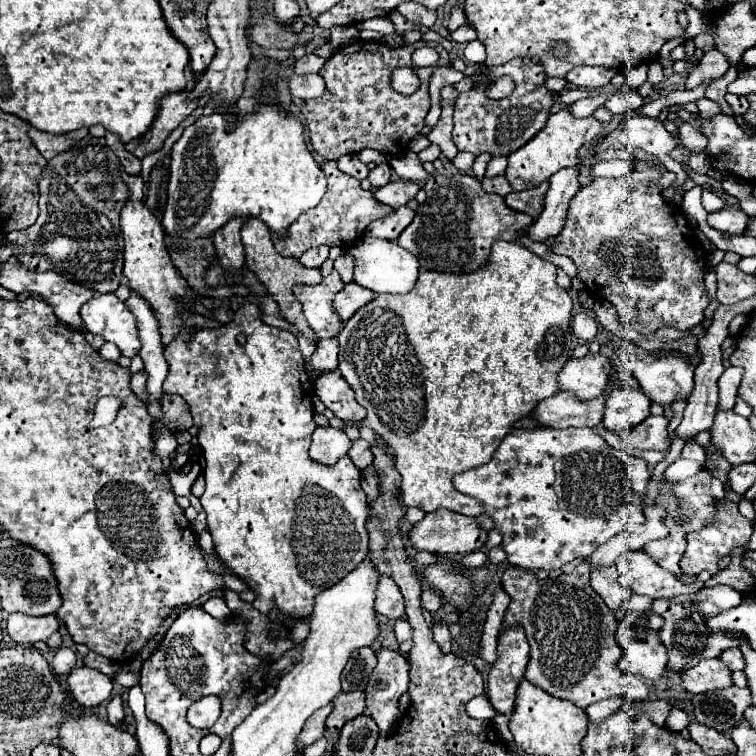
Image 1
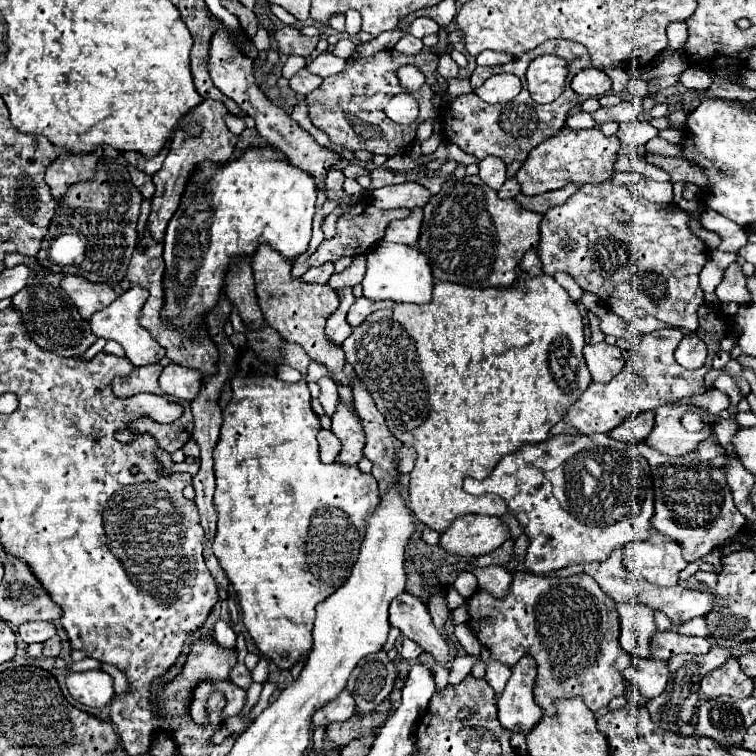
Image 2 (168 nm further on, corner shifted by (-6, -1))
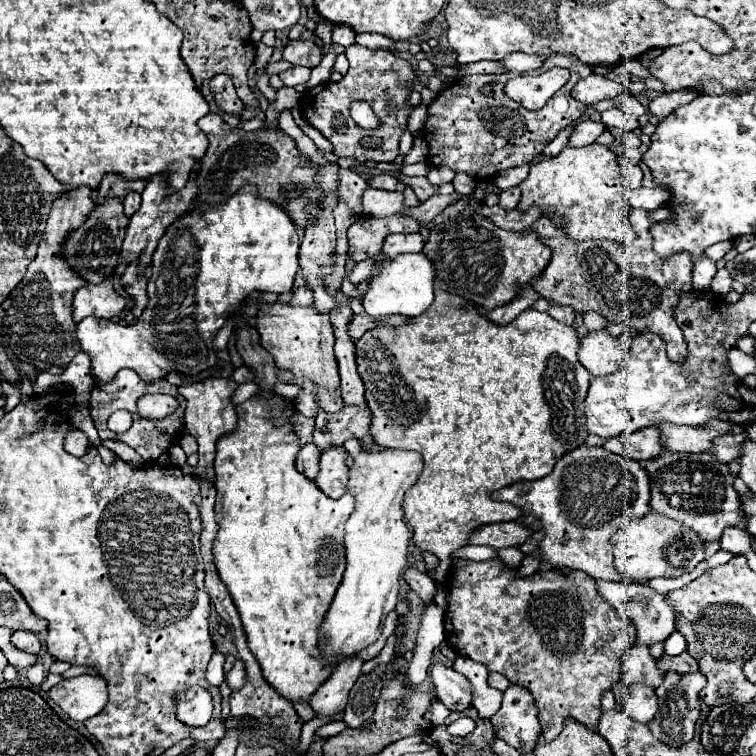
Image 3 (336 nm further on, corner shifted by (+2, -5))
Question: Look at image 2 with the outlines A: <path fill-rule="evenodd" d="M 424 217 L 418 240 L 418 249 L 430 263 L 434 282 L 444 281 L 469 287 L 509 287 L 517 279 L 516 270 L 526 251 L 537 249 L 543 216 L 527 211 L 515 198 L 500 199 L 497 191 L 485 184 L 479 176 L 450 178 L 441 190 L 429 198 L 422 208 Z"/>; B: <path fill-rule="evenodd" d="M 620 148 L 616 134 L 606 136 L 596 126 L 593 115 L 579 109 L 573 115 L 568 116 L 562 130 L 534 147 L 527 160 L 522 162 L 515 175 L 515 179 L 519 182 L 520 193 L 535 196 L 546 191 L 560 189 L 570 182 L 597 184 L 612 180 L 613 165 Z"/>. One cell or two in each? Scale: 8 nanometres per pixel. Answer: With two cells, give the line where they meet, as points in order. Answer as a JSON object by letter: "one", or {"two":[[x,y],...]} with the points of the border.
{"A":"one","B":{"two":[[565,126],[575,129],[595,126]]}}

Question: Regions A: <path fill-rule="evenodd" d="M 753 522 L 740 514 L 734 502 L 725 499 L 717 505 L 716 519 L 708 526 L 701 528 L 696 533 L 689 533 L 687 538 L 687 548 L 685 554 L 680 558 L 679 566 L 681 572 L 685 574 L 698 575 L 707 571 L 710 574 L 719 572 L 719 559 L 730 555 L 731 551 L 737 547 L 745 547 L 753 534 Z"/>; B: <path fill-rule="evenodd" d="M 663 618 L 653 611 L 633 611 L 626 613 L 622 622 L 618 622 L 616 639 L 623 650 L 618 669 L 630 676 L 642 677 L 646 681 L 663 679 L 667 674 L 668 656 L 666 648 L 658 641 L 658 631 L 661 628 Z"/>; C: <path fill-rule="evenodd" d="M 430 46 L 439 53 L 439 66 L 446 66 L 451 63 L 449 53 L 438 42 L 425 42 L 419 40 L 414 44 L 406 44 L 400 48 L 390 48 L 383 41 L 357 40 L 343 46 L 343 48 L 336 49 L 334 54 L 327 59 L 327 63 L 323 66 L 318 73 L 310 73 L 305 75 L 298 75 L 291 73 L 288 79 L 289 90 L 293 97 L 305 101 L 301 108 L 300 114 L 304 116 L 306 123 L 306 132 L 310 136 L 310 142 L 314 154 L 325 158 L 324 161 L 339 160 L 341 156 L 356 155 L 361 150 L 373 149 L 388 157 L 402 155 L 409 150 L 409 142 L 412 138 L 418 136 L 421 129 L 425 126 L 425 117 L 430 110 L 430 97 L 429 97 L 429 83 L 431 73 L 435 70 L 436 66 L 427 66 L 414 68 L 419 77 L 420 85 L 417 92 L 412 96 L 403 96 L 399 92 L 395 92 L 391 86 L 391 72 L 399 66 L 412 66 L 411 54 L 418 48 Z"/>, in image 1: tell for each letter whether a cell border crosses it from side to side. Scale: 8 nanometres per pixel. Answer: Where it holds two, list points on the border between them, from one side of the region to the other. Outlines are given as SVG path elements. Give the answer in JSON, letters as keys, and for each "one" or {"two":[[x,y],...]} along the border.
{"A":"one","B":"one","C":{"two":[[318,72],[323,80],[324,91],[316,97],[304,100]]}}

